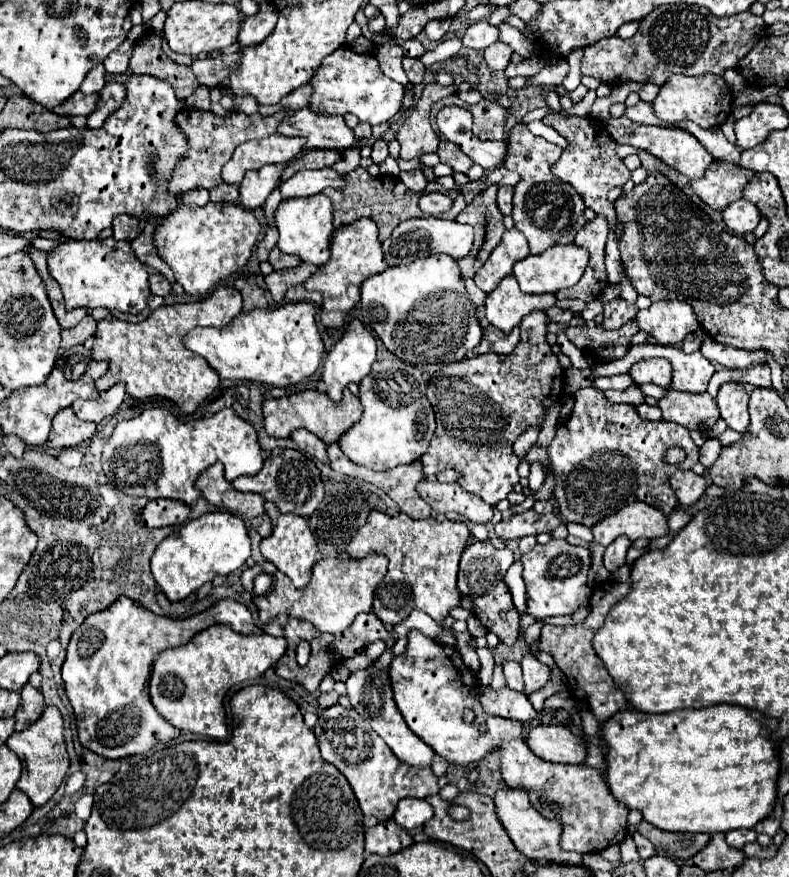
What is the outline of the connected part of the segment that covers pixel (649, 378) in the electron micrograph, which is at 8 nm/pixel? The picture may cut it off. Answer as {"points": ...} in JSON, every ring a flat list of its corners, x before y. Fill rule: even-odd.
{"points":[[665,358,639,360,629,370,635,384,657,384,667,388,671,384,671,364]]}

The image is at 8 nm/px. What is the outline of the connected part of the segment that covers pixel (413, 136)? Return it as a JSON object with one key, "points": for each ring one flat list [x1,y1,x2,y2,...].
{"points":[[429,82,423,88,421,98,417,100,417,104,413,104,405,122,395,132,395,140,401,144,403,160,413,160,425,152,437,152,439,148,439,136,429,124,429,112,433,102,437,100,437,96,433,96,431,92,459,92,459,86,441,86,437,82]]}

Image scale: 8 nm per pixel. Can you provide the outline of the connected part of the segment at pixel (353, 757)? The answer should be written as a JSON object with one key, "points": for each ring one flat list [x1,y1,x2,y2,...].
{"points":[[341,704,323,710,313,732,323,760,333,764,351,784,363,816,375,816,379,822,385,822,393,818,395,806,401,798,425,798,439,792,437,776,431,768,409,768,409,764,401,764,383,738,373,732,373,728,357,716,355,710,347,710]]}

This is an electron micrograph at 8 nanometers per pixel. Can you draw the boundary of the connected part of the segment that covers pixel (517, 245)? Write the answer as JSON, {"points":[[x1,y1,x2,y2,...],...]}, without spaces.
{"points":[[511,228,503,234,499,246,491,252,489,260,483,264,483,268,475,274,473,280,483,292,493,292,497,284,511,274,513,264,527,256,529,256,529,246,525,236,519,230]]}

